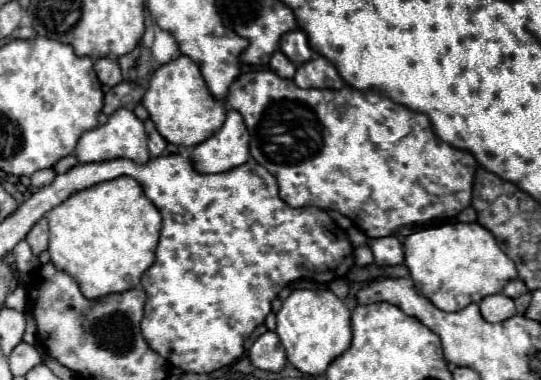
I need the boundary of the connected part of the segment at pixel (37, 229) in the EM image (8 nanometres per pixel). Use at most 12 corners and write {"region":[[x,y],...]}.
{"region":[[43,216],[25,236],[33,254],[47,250],[47,218]]}

